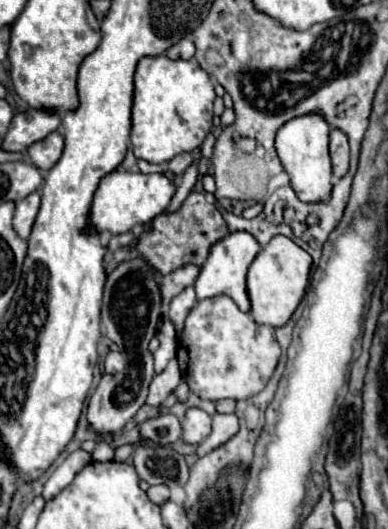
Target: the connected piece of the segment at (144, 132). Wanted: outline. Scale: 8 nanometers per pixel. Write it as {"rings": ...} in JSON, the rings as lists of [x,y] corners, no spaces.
{"rings":[[[167,55],[143,57],[135,71],[135,97],[133,97],[133,127],[131,145],[137,159],[149,163],[167,163],[179,153],[191,153],[205,141],[213,125],[215,91],[209,75],[183,59],[169,59]]]}

